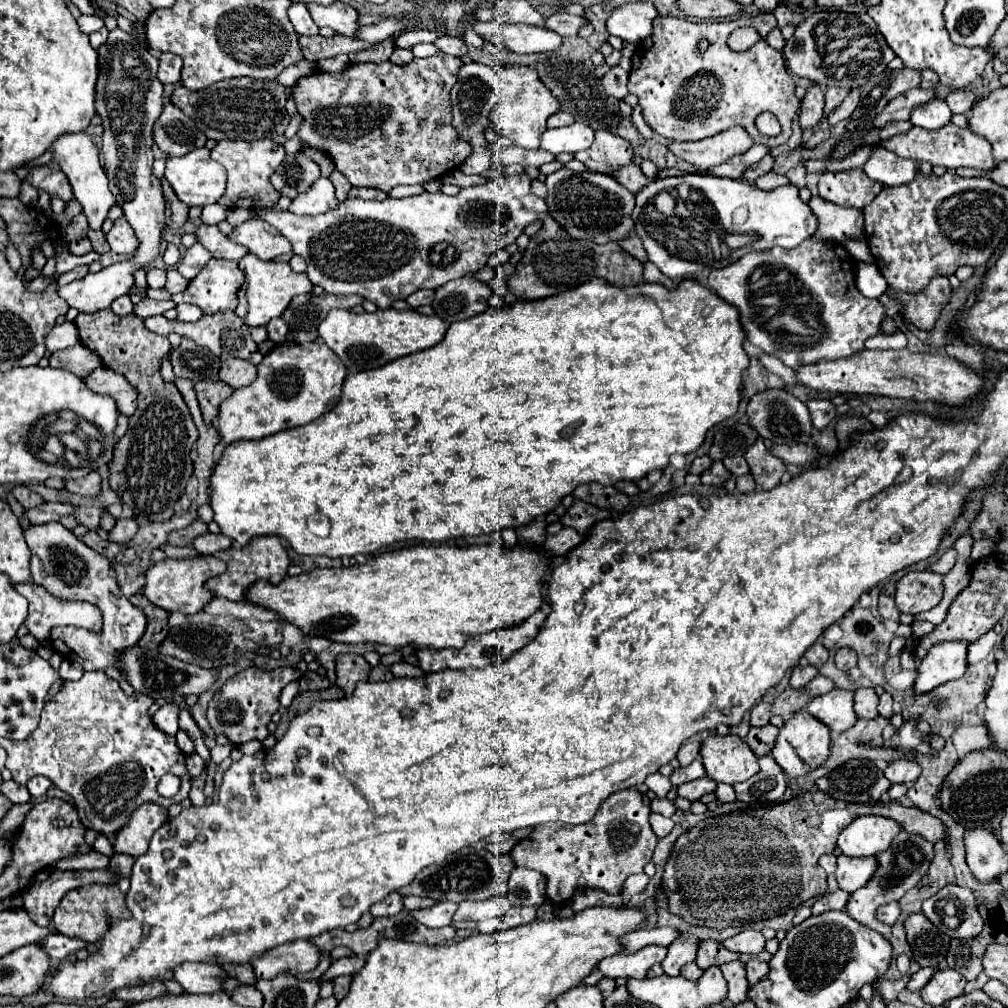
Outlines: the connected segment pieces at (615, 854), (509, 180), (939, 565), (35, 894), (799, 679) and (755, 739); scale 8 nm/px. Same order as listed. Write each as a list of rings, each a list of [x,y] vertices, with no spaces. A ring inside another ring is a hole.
[[[635,788],[611,794],[587,824],[547,822],[537,826],[509,854],[517,866],[533,868],[547,878],[547,900],[563,904],[579,888],[597,888],[607,894],[623,894],[623,882],[631,874],[643,872],[657,846],[657,836],[649,824],[649,806]]]
[[[517,174],[497,176],[495,180],[491,178],[483,186],[463,188],[457,196],[447,196],[441,192],[423,192],[419,196],[387,198],[383,202],[347,198],[335,210],[329,210],[329,214],[319,214],[313,218],[297,218],[289,210],[269,210],[255,216],[273,224],[293,244],[293,252],[297,256],[307,258],[307,276],[313,284],[323,286],[323,290],[329,294],[359,294],[375,302],[379,308],[389,308],[391,302],[405,300],[417,290],[435,290],[447,284],[449,280],[481,270],[493,252],[513,244],[523,234],[523,230],[531,222],[541,218],[545,212],[545,200],[531,194],[531,178],[527,174]]]
[[[949,548],[937,562],[931,564],[931,570],[937,574],[947,574],[955,566],[955,558],[957,558],[957,552],[953,548]]]
[[[53,870],[47,880],[43,882],[31,882],[27,890],[21,894],[23,908],[29,914],[29,918],[37,926],[49,926],[55,908],[59,906],[61,898],[75,888],[81,888],[83,884],[111,884],[119,878],[109,870]]]
[[[807,664],[807,666],[795,666],[793,672],[791,672],[789,684],[791,684],[791,688],[803,688],[803,686],[805,686],[809,680],[813,680],[817,674],[819,674],[817,668],[811,666],[811,664]]]
[[[767,724],[761,728],[751,728],[747,734],[747,744],[751,746],[751,750],[757,756],[765,756],[765,754],[771,754],[777,734],[779,734],[779,728],[775,728],[773,724]]]

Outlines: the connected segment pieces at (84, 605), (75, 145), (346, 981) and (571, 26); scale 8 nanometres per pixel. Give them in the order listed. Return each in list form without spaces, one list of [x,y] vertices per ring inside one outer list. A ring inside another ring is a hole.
[[[33,582],[17,584],[15,590],[29,600],[25,626],[39,642],[49,640],[49,630],[53,626],[71,624],[87,630],[101,630],[101,612],[89,602],[61,602]]]
[[[81,132],[81,134],[63,134],[61,138],[57,138],[57,142],[53,142],[51,152],[53,152],[53,160],[57,162],[57,166],[67,176],[75,198],[81,202],[83,214],[87,216],[89,226],[93,230],[99,230],[103,220],[107,218],[109,208],[115,204],[115,198],[107,188],[107,176],[105,176],[105,172],[99,164],[97,146],[91,142],[91,138],[85,132]]]
[[[351,976],[333,978],[333,990],[335,990],[335,998],[337,1000],[341,1000],[349,992],[349,984],[351,984]]]
[[[555,12],[553,16],[549,16],[545,20],[545,28],[557,32],[559,36],[577,36],[579,28],[585,24],[587,20],[583,16],[573,16],[567,12]]]

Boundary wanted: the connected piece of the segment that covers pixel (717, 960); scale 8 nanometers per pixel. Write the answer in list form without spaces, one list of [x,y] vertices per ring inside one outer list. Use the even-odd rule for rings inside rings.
[[[705,940],[705,942],[701,942],[701,946],[699,946],[699,950],[697,950],[697,966],[699,968],[703,968],[703,970],[707,970],[707,968],[711,968],[711,966],[721,966],[721,964],[725,964],[725,962],[731,962],[731,960],[737,960],[739,958],[739,954],[737,952],[729,952],[729,950],[725,950],[719,942],[715,942],[715,940]]]

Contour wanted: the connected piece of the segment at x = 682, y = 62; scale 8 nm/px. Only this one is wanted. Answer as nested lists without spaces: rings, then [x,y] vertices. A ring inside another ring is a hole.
[[[771,12],[759,14],[759,16],[743,16],[731,22],[691,22],[675,16],[667,16],[667,18],[659,16],[653,22],[653,34],[637,44],[631,58],[631,74],[629,74],[629,92],[639,98],[643,118],[653,128],[653,132],[657,132],[667,140],[689,142],[689,140],[703,140],[703,138],[715,136],[731,126],[743,126],[755,144],[765,144],[773,148],[787,142],[791,136],[791,120],[793,120],[793,114],[799,110],[801,100],[795,96],[795,82],[785,68],[783,54],[771,48],[765,40],[775,26],[777,26],[777,20]],[[741,26],[753,26],[759,32],[761,40],[753,44],[747,52],[733,52],[727,46],[727,36]],[[699,38],[707,38],[711,42],[711,46],[703,56],[697,56],[695,52]],[[761,112],[773,112],[777,116],[781,124],[779,136],[769,138],[757,132],[755,118]]]

